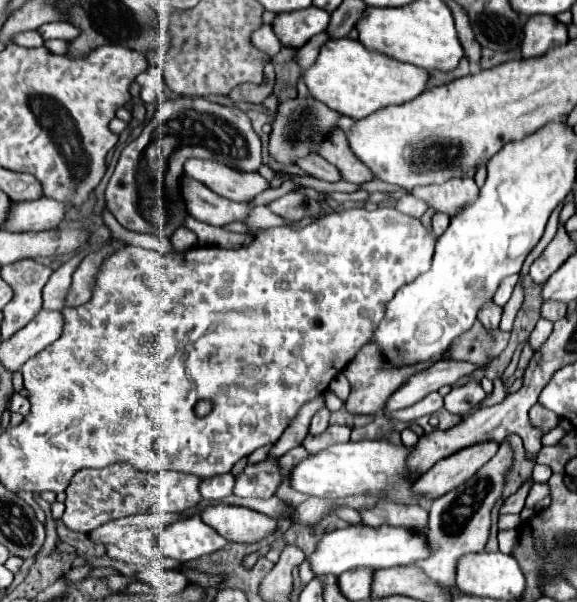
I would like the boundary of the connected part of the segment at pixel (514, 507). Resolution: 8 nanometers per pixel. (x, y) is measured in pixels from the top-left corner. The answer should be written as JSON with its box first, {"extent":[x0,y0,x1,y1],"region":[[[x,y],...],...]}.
{"extent":[499,480,533,514],"region":[[[527,480],[527,482],[519,488],[519,492],[515,492],[513,496],[509,496],[509,498],[501,504],[499,514],[519,514],[521,508],[525,506],[525,498],[527,498],[527,492],[529,492],[531,484],[533,484],[533,480]]]}

